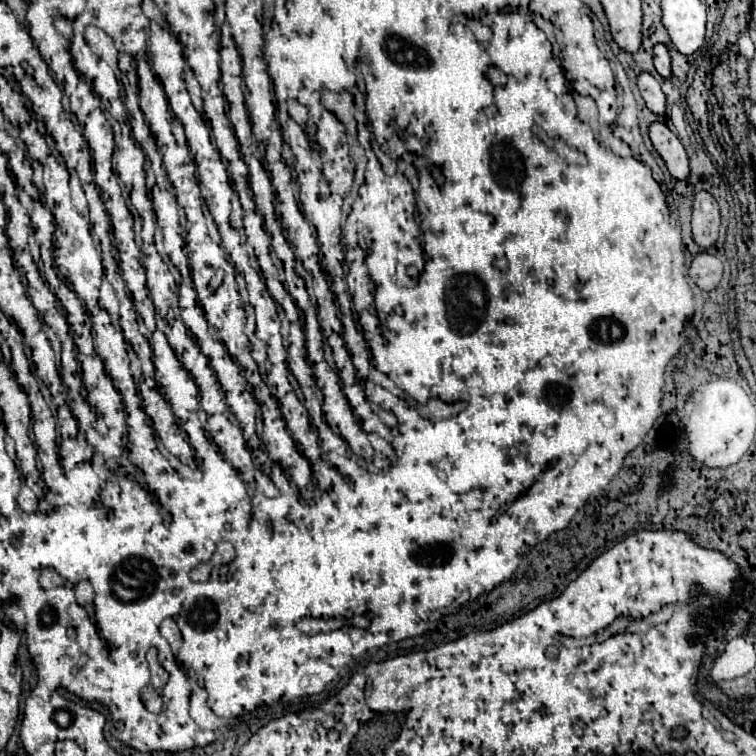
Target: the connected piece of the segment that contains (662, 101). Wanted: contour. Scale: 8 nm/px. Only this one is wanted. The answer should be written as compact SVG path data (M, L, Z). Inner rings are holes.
M640 74L638 76L638 88L640 88L640 94L648 106L650 112L658 114L658 116L664 116L664 110L666 110L666 96L658 84L658 80L650 74Z

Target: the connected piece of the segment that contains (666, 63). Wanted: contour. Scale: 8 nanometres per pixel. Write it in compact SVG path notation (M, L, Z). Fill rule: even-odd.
M664 44L654 46L654 66L658 70L658 74L662 78L670 78L672 76L672 68L670 68L670 54L668 48Z

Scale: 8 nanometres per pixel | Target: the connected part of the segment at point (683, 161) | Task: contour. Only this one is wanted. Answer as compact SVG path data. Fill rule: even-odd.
M654 122L650 126L650 140L652 140L656 152L666 162L666 168L670 170L670 174L678 180L686 180L690 174L688 156L686 156L682 142L678 140L678 136L664 122Z

